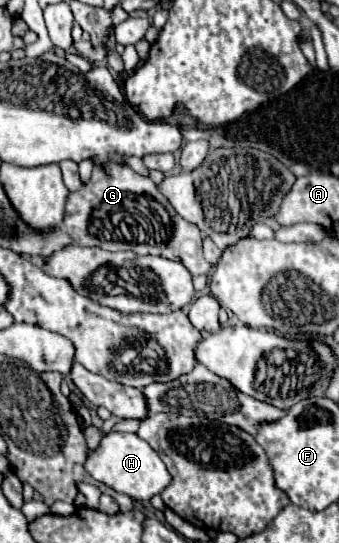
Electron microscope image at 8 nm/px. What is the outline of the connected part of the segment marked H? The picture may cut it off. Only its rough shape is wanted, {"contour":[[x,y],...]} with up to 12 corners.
{"contour":[[106,433],[84,467],[96,481],[150,501],[172,479],[136,433]]}

